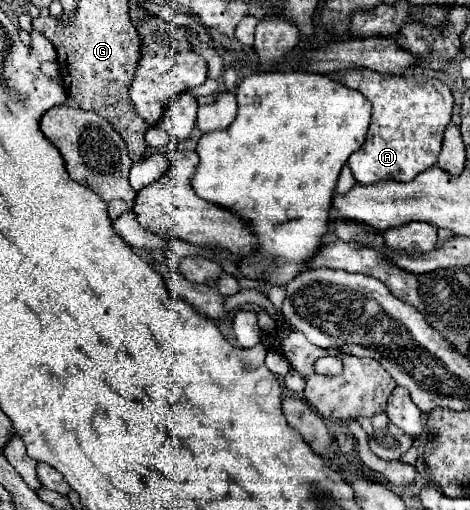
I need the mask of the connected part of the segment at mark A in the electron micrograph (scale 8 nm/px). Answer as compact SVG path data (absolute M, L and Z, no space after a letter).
M368 68L346 72L340 84L362 92L372 104L366 142L348 158L348 166L358 184L376 184L380 180L410 182L436 164L442 136L452 120L454 108L454 96L446 84L424 76L380 76L378 72L368 72Z

